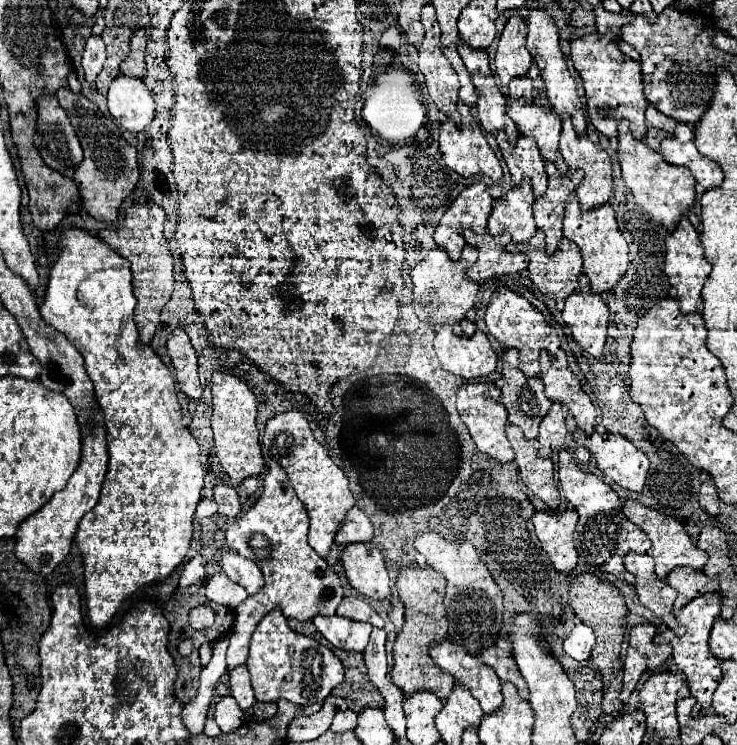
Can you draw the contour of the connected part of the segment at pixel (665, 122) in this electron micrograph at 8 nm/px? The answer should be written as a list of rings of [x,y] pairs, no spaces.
[[[647,106],[645,118],[647,118],[647,124],[649,124],[649,126],[661,128],[661,130],[665,130],[665,132],[673,132],[675,126],[677,126],[677,122],[675,122],[673,118],[669,118],[669,116],[657,112],[657,108],[653,108],[653,106]]]

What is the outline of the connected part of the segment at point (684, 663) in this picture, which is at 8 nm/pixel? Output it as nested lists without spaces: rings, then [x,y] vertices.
[[[705,594],[705,596],[699,596],[697,600],[691,600],[677,616],[677,622],[685,626],[685,634],[679,636],[673,633],[672,630],[667,629],[663,633],[658,633],[653,639],[654,644],[662,645],[668,644],[673,648],[673,660],[677,664],[677,668],[685,674],[687,678],[687,686],[691,690],[691,696],[705,708],[709,710],[711,708],[711,696],[717,688],[717,684],[721,682],[721,668],[719,668],[719,660],[709,652],[707,648],[707,640],[709,640],[709,634],[711,634],[711,626],[715,622],[715,618],[719,616],[719,604],[721,604],[721,598],[719,594]]]

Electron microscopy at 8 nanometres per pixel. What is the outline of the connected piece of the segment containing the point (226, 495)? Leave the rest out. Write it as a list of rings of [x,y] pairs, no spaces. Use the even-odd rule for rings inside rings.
[[[219,482],[219,484],[215,484],[213,494],[215,494],[215,502],[219,504],[219,514],[221,514],[221,516],[235,518],[235,516],[239,514],[239,510],[241,510],[241,500],[239,500],[237,492],[235,492],[231,486]]]

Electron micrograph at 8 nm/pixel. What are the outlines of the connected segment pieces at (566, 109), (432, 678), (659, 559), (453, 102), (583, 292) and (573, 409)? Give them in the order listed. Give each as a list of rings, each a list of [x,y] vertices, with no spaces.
[[[535,10],[527,18],[527,26],[529,26],[527,50],[533,56],[533,62],[539,66],[539,74],[541,74],[541,78],[545,82],[545,92],[547,92],[547,100],[551,104],[553,114],[557,114],[559,118],[569,116],[571,122],[573,122],[573,128],[577,130],[577,134],[585,136],[587,134],[587,120],[585,120],[585,114],[581,110],[583,104],[581,104],[579,94],[577,94],[577,84],[575,84],[573,76],[569,74],[565,58],[563,58],[563,54],[559,50],[559,34],[557,34],[557,26],[555,26],[553,18],[547,16],[543,10]]]
[[[433,666],[433,672],[425,676],[425,690],[433,692],[441,700],[447,700],[447,694],[453,692],[453,688],[455,688],[455,678],[441,672],[439,666]]]
[[[627,500],[625,506],[623,506],[623,514],[625,514],[633,524],[637,524],[637,526],[649,536],[649,540],[653,542],[653,546],[651,546],[651,556],[655,558],[655,574],[657,574],[659,580],[665,580],[667,574],[669,574],[673,568],[677,568],[677,566],[691,566],[691,568],[695,568],[695,570],[703,570],[703,566],[705,566],[705,562],[707,562],[705,552],[701,552],[701,550],[691,542],[691,538],[687,536],[685,528],[683,528],[675,518],[669,518],[669,516],[665,516],[665,514],[653,510],[653,508],[647,508],[647,506],[639,504],[637,500]]]
[[[427,4],[421,12],[421,22],[425,26],[425,40],[419,44],[419,72],[425,78],[427,90],[435,106],[451,120],[459,120],[457,112],[457,92],[459,92],[459,80],[445,58],[445,54],[439,48],[439,24],[435,18],[435,10],[431,4]]]
[[[579,276],[580,290],[577,294],[571,294],[565,298],[565,308],[563,308],[563,320],[571,328],[573,340],[593,358],[599,358],[603,352],[603,344],[607,339],[607,324],[609,324],[609,308],[601,300],[599,294],[593,294],[590,289],[587,276]]]
[[[541,352],[541,372],[539,372],[543,384],[545,384],[545,396],[549,400],[559,402],[563,408],[571,412],[571,416],[577,422],[577,428],[587,434],[587,438],[595,432],[595,406],[591,398],[583,392],[579,380],[569,368],[555,368],[551,364],[549,354]]]

